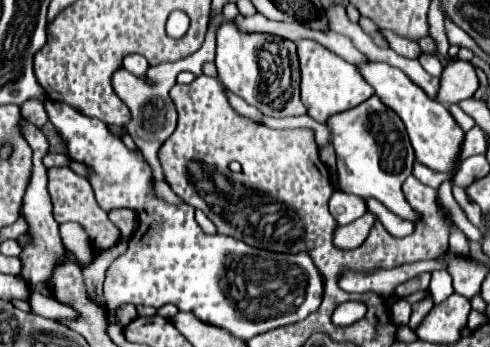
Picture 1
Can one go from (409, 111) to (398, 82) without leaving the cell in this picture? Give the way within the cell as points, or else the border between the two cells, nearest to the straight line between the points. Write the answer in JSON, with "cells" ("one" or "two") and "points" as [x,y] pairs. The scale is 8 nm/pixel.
{"cells":"one","points":[[392,97]]}

